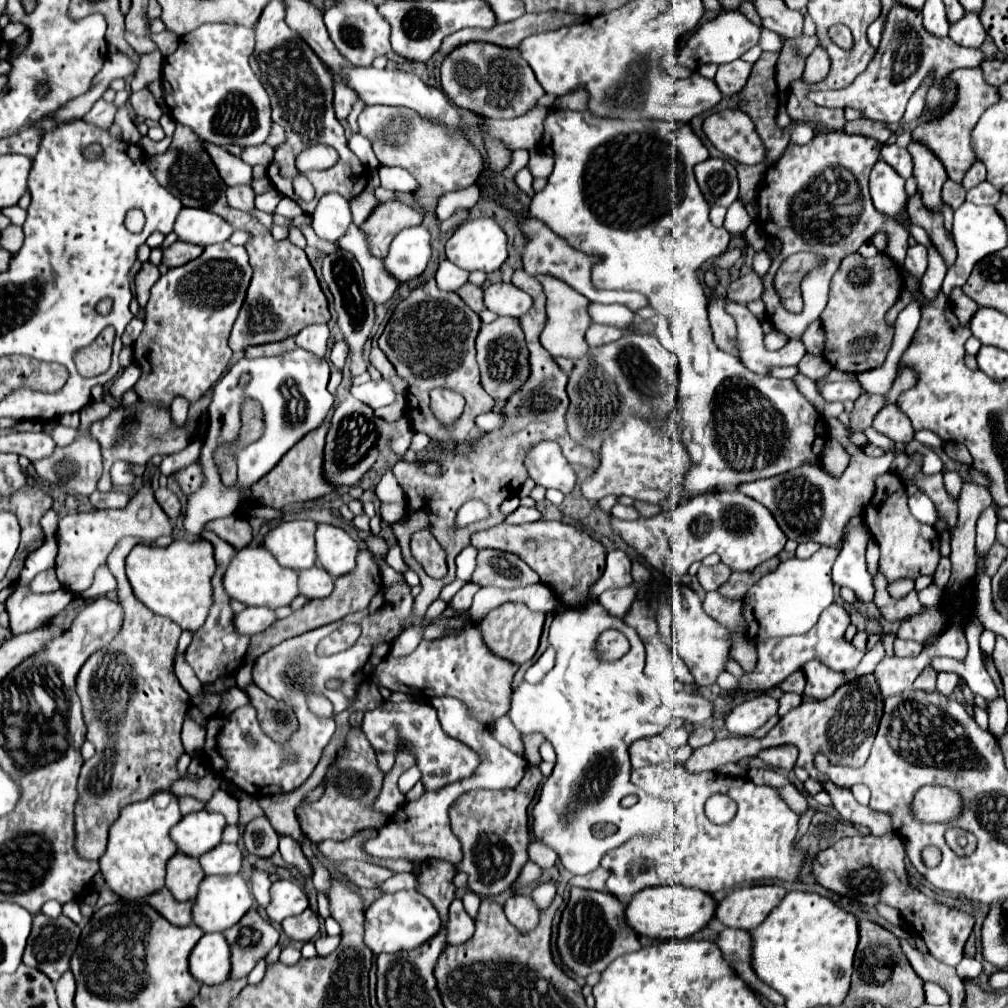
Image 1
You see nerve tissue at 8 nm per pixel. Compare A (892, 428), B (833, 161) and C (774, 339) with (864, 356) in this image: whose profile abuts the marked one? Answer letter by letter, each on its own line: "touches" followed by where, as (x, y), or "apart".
A: apart
B: touches (840, 264)
C: apart

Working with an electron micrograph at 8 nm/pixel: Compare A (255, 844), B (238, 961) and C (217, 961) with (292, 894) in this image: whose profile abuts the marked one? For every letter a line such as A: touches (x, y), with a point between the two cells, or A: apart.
A: apart
B: touches (268, 918)
C: apart

